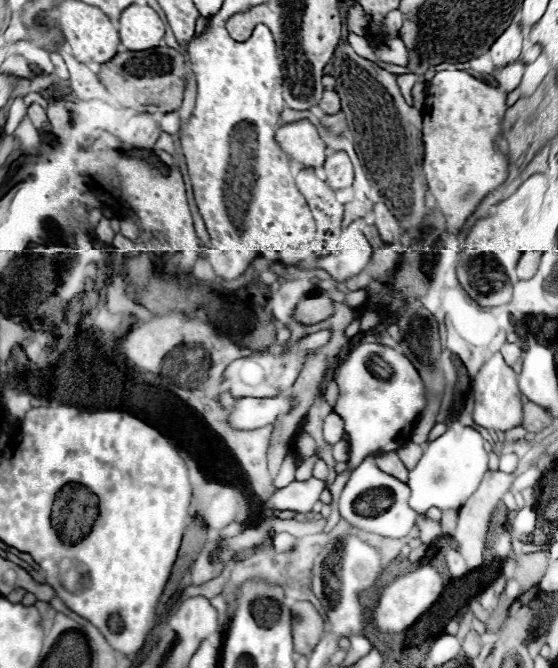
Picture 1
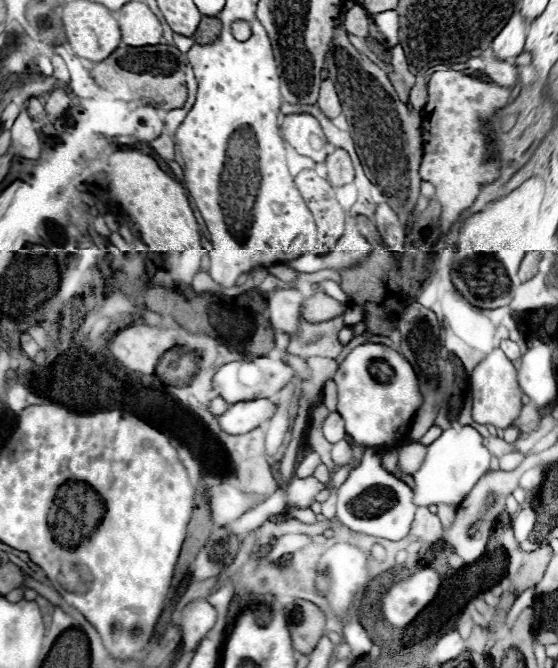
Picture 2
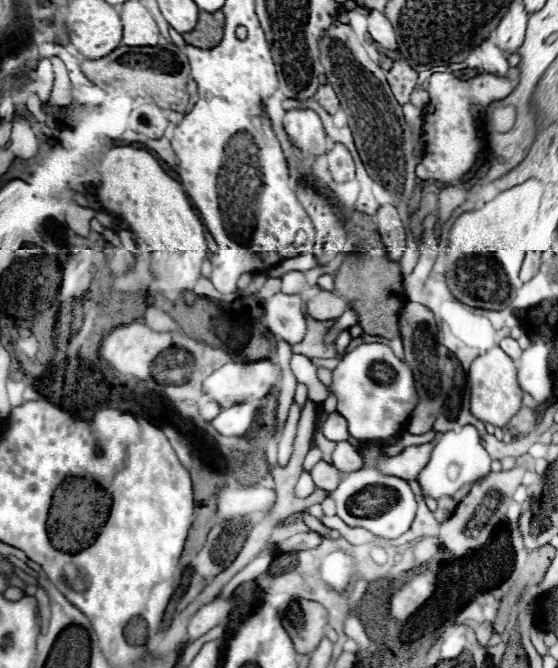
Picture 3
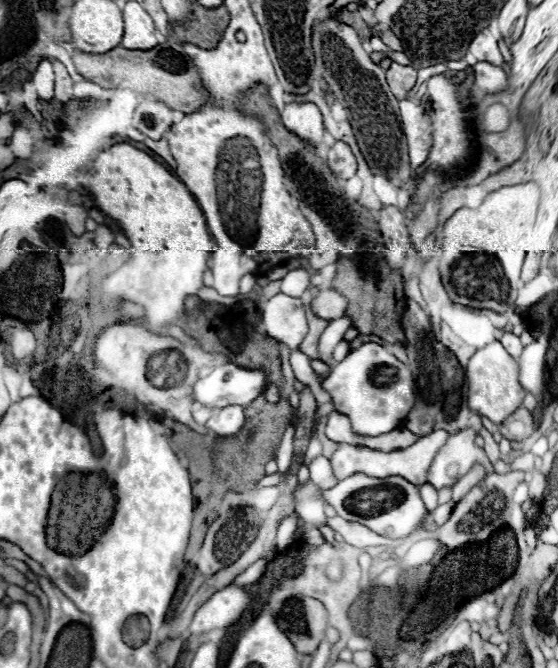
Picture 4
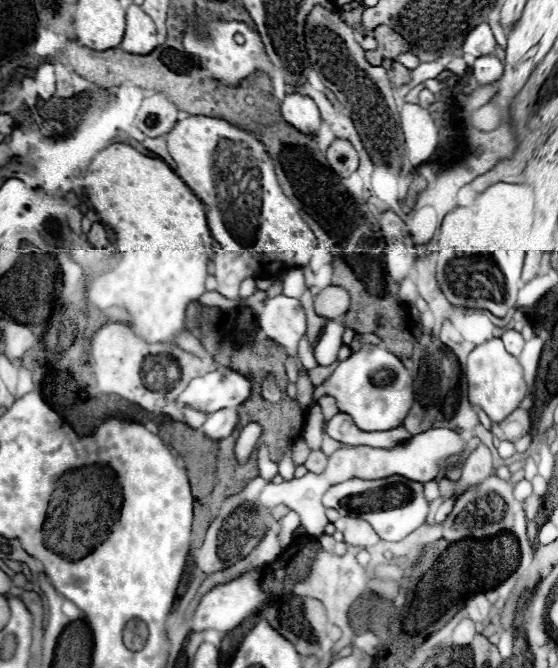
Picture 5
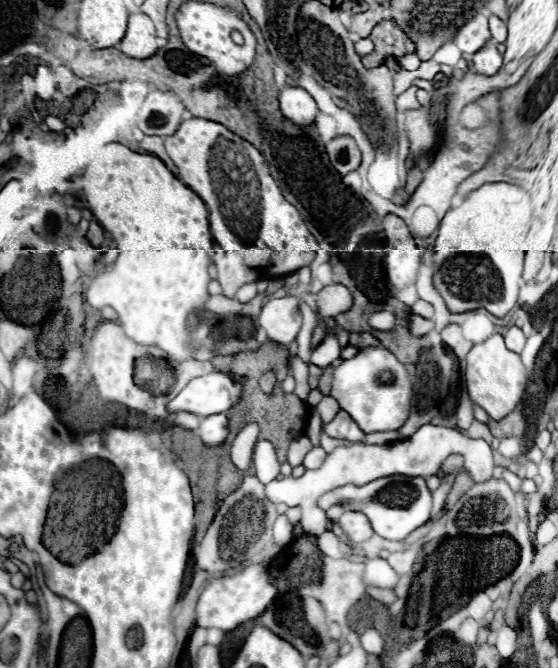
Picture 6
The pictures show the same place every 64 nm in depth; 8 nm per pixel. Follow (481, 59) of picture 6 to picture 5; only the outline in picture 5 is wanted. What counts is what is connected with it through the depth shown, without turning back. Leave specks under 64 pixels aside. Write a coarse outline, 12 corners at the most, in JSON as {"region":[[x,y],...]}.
{"region":[[498,56],[476,58],[472,70],[480,84],[490,84],[504,72]]}

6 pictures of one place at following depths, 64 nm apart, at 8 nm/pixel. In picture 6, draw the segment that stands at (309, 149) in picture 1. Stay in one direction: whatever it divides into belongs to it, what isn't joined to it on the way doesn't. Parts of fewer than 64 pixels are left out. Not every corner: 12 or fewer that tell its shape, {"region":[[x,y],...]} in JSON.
{"region":[[284,86],[286,118],[308,126],[316,118],[314,98],[300,86]]}

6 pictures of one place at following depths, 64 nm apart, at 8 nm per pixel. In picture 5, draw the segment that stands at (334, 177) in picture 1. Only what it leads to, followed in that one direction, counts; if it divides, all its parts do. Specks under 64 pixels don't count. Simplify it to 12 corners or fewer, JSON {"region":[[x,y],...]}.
{"region":[[334,140],[326,158],[338,176],[358,168],[358,152],[348,140]]}

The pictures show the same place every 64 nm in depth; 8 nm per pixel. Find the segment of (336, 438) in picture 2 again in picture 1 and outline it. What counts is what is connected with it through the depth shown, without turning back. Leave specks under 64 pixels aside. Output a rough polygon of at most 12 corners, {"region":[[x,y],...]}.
{"region":[[336,412],[324,420],[324,440],[336,444],[344,438],[344,422]]}

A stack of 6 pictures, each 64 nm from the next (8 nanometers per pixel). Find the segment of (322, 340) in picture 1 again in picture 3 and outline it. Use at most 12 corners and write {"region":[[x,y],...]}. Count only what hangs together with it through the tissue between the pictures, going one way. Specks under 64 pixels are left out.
{"region":[[268,360],[228,362],[202,390],[224,406],[264,398],[280,382]]}

